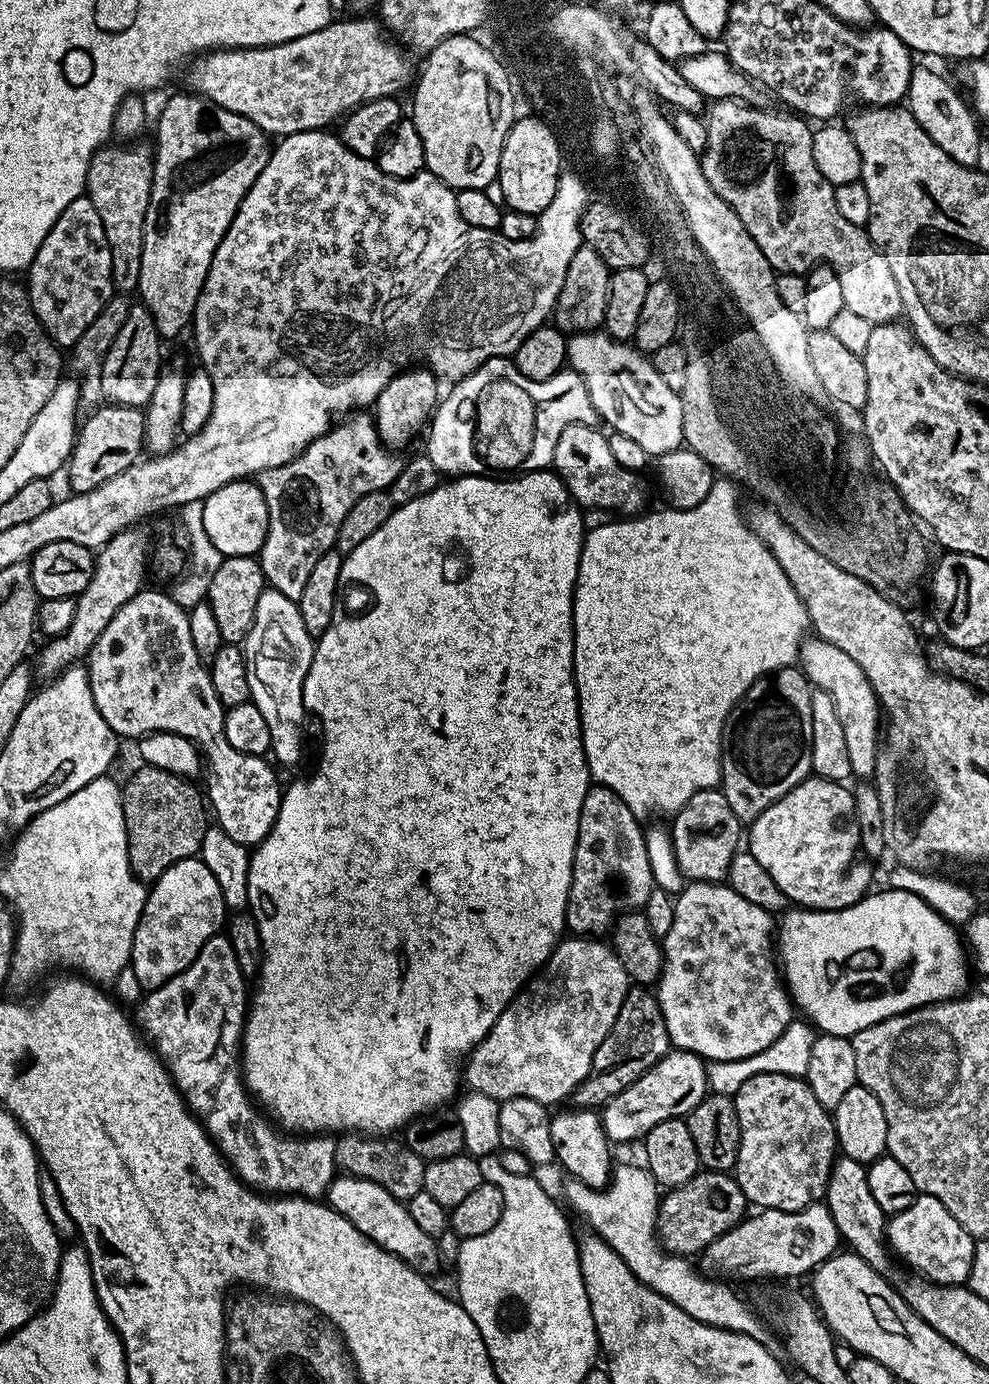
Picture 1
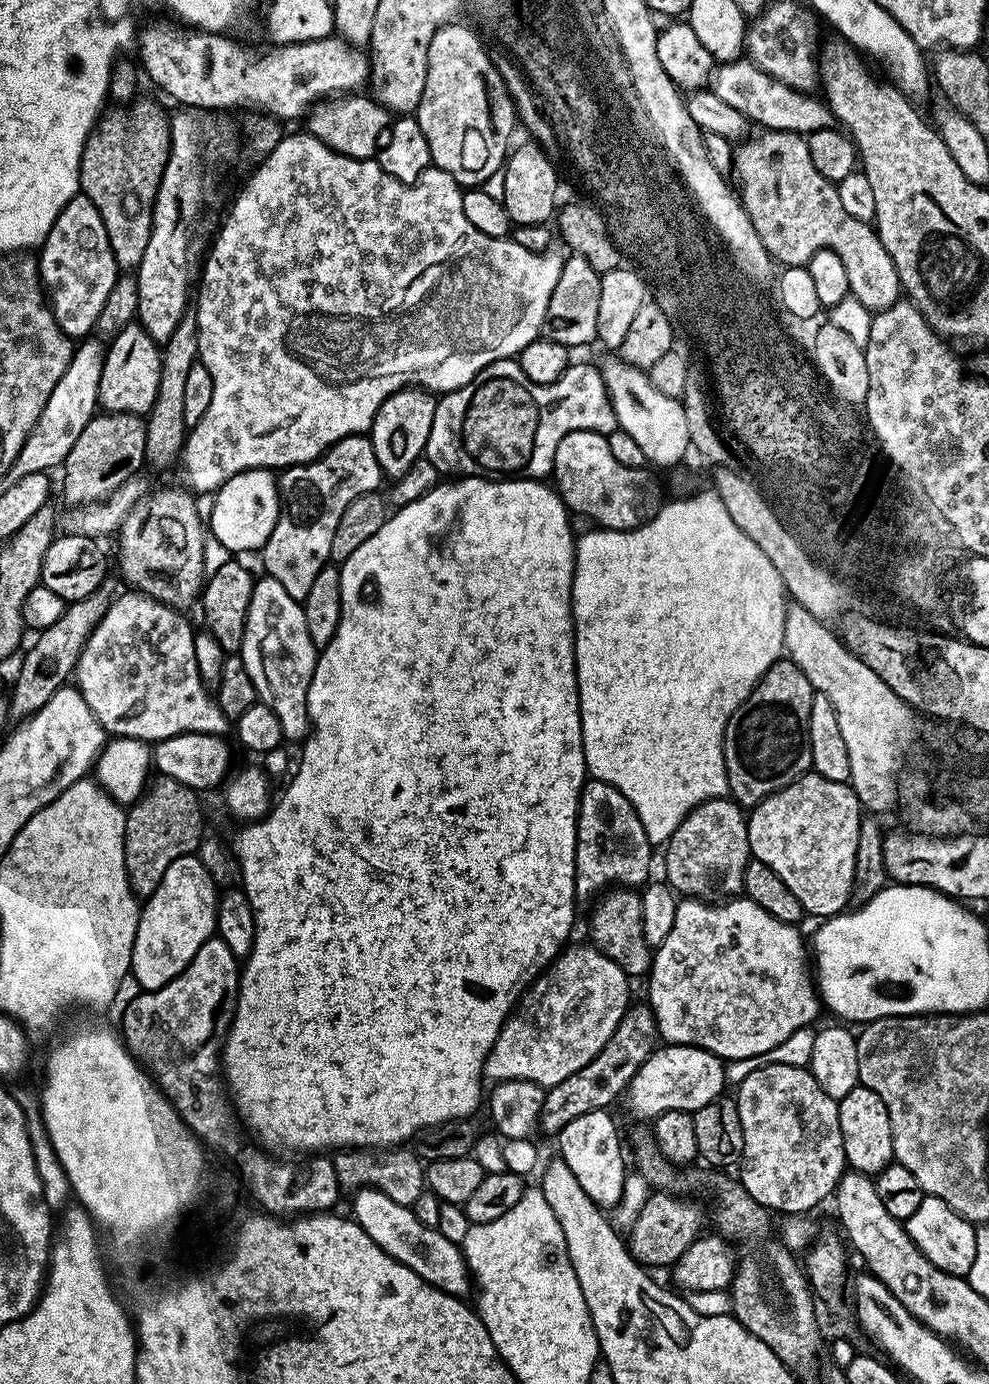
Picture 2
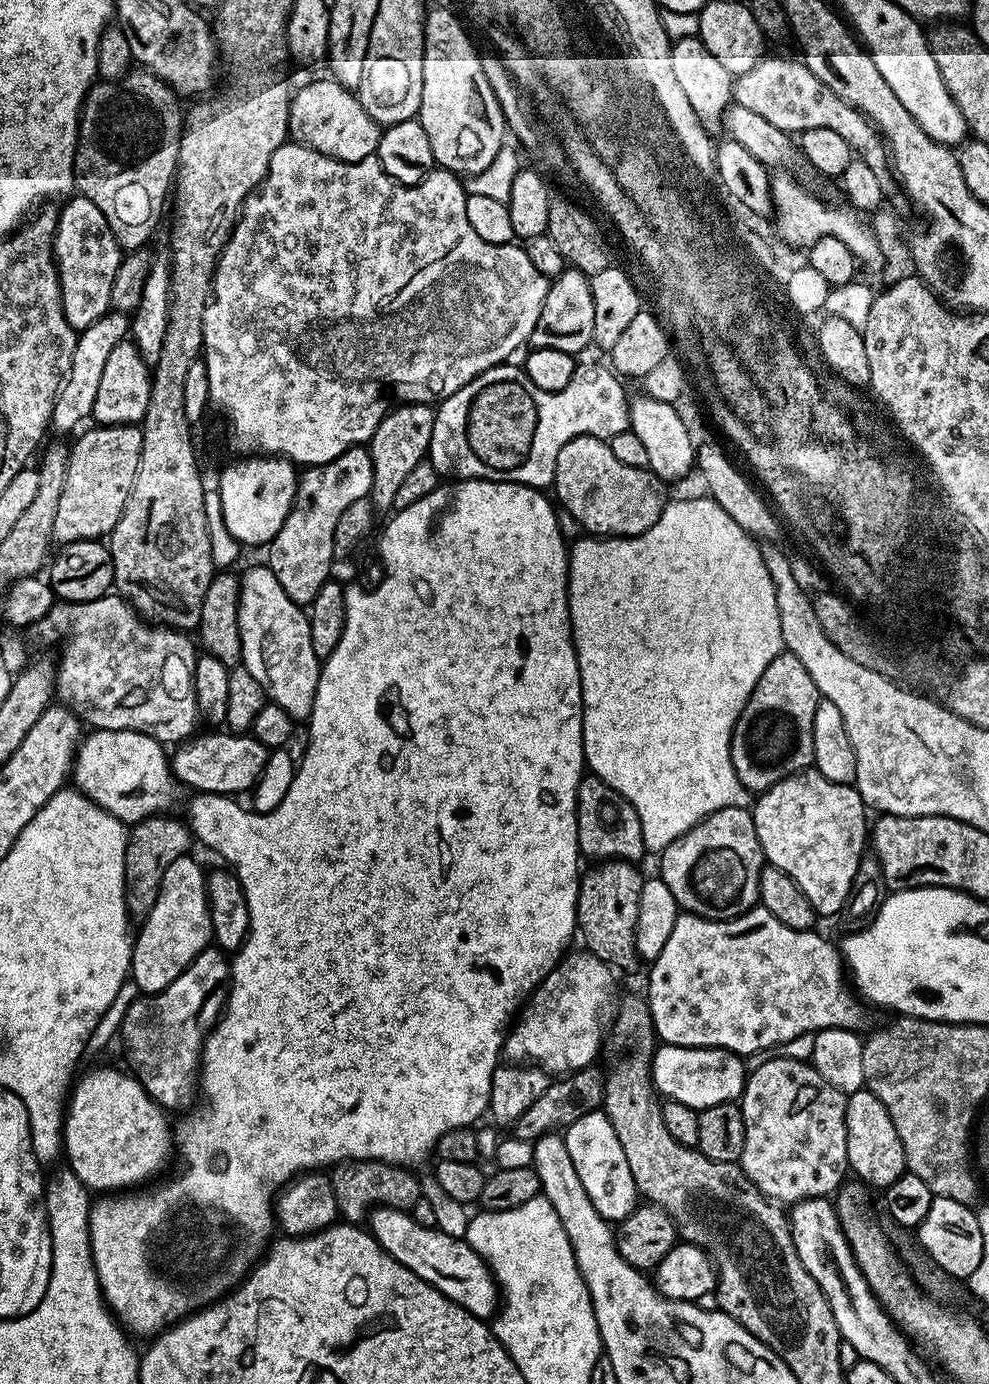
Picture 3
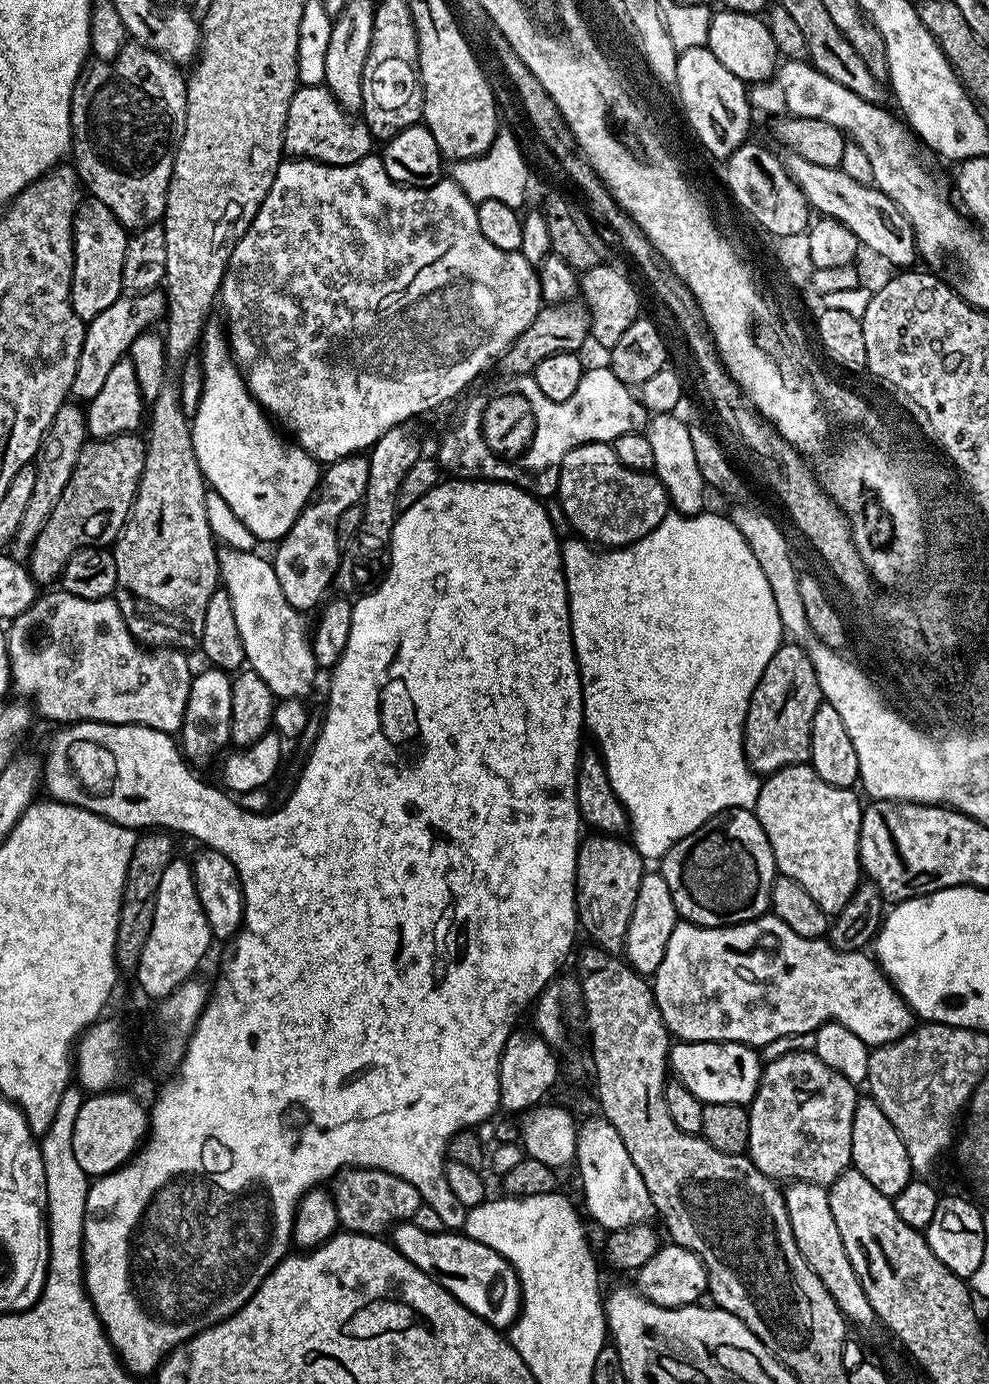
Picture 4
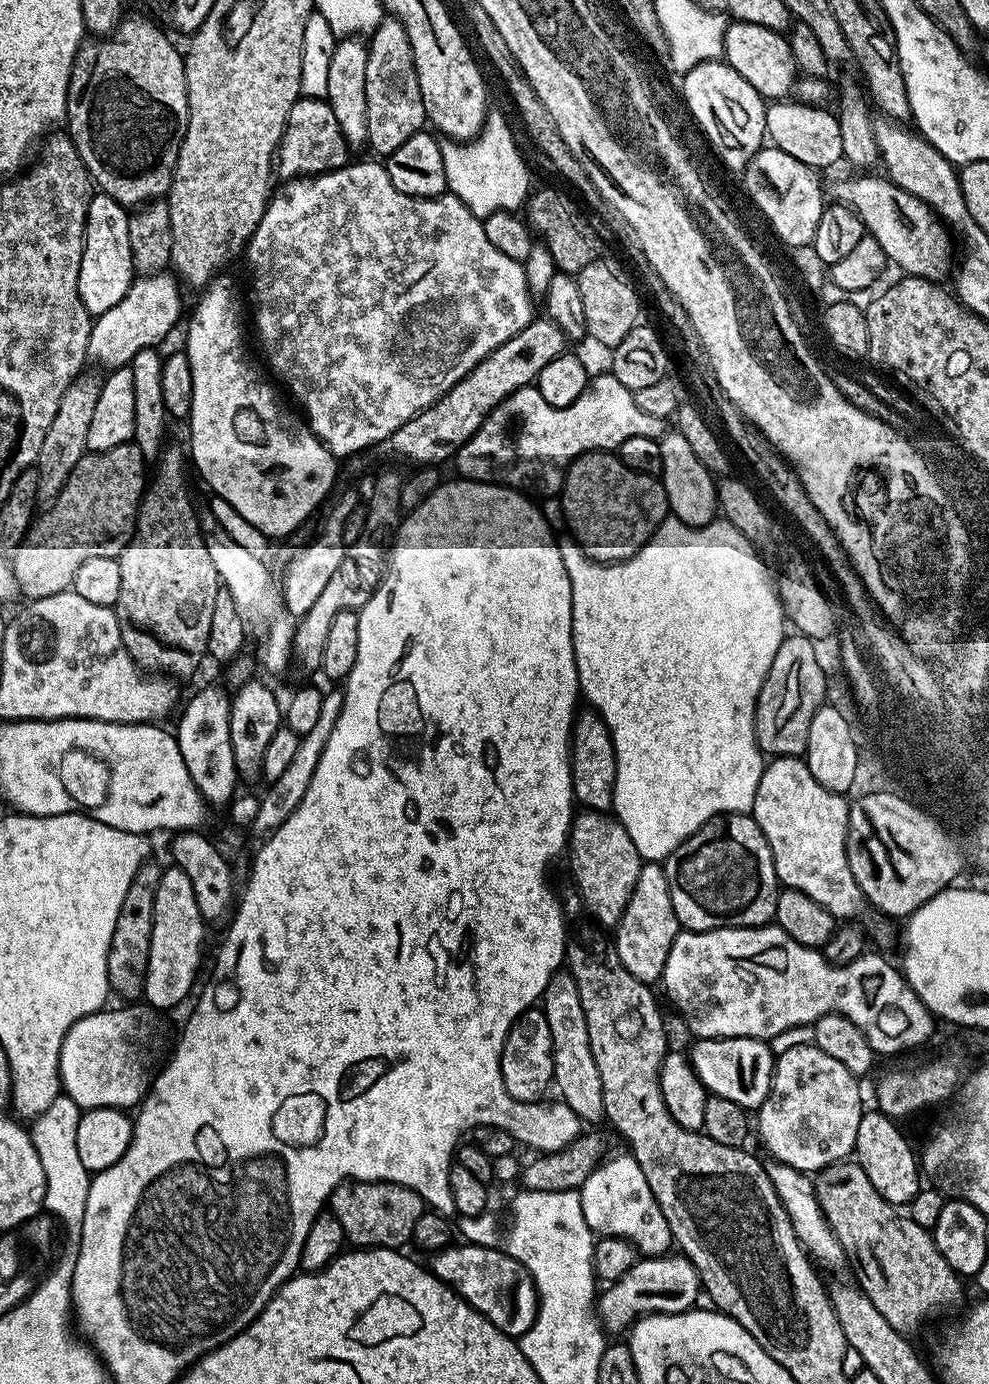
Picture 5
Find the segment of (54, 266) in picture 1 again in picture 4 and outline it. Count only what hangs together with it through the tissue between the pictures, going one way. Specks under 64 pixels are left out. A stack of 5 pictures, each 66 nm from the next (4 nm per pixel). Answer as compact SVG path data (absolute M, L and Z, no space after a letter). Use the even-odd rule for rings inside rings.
M84 198L72 223L72 309L82 321L90 321L106 306L121 299L122 258L126 258L129 233L105 204Z

